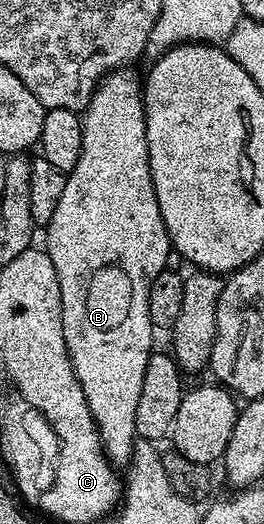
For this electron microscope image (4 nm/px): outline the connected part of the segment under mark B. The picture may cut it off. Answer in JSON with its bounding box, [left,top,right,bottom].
[44,68,171,468]

